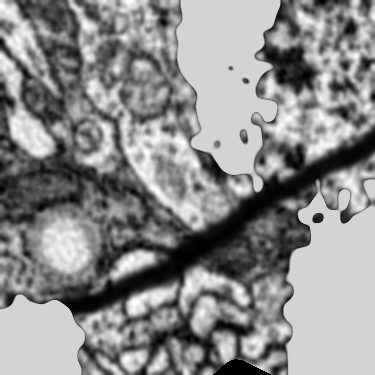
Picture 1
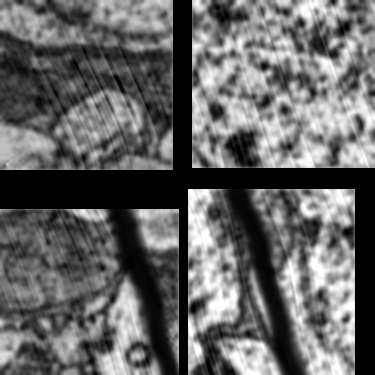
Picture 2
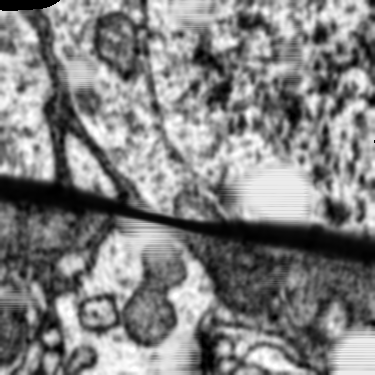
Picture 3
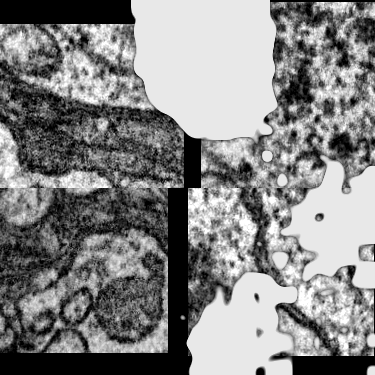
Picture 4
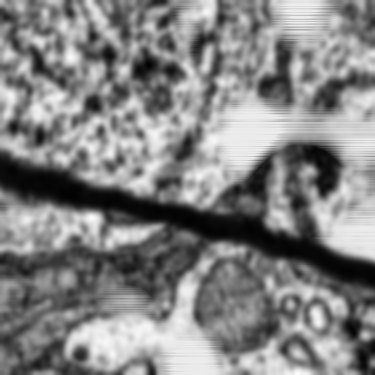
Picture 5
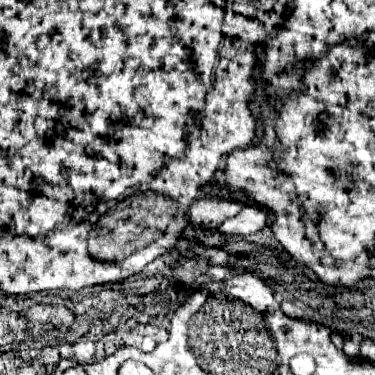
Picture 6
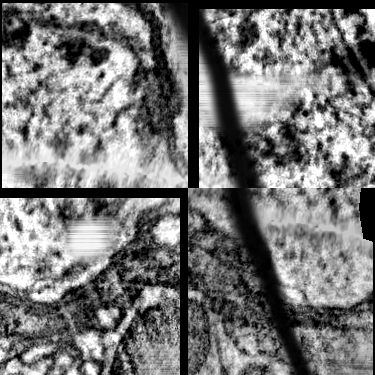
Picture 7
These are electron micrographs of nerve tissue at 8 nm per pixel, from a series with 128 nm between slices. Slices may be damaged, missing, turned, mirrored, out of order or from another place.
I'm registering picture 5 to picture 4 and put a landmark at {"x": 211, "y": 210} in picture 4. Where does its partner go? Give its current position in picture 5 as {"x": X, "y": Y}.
{"x": 342, "y": 61}

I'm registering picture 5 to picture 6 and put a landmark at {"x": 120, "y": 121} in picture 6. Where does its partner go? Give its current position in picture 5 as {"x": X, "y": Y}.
{"x": 109, "y": 154}

